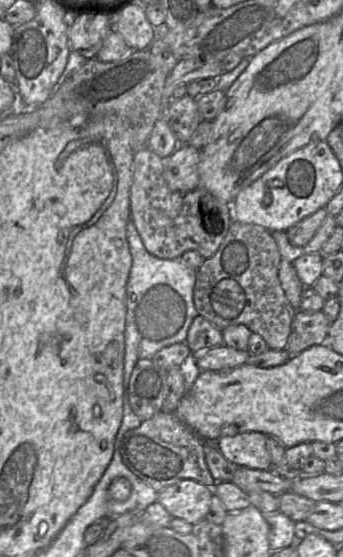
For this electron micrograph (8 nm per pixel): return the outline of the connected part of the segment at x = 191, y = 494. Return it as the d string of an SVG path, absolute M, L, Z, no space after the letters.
M183 479L158 493L157 501L172 518L182 519L192 525L207 515L212 489L193 479Z

